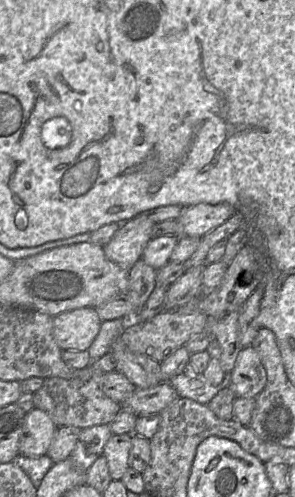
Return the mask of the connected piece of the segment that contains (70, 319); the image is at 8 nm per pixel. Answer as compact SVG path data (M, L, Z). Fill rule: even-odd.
M81 307L65 311L53 317L54 339L62 351L86 351L99 334L101 325L102 320L94 307Z

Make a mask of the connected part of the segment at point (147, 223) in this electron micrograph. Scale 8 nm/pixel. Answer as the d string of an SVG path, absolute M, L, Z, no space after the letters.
M147 214L123 222L111 240L103 246L106 257L129 271L141 258L147 243L154 236L155 222Z

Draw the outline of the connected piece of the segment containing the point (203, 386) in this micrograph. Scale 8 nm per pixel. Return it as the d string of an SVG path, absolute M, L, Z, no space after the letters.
M227 372L223 381L217 385L210 385L201 375L189 378L184 373L178 374L170 380L178 397L189 398L201 404L209 403L219 391L228 387L231 382L231 372Z

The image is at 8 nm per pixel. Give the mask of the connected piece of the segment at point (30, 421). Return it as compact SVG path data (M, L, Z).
M34 408L27 412L20 439L20 455L29 457L46 455L57 428L45 411Z

